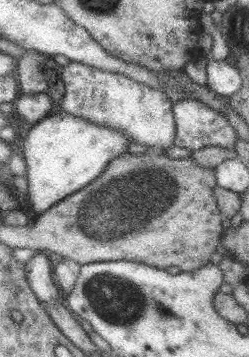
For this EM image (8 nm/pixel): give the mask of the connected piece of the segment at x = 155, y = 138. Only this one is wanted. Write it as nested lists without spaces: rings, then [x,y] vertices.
[[[70,61],[63,67],[62,80],[66,92],[61,109],[68,114],[120,129],[133,142],[150,146],[153,152],[162,153],[173,146],[176,132],[173,103],[163,90],[152,88],[125,74],[76,61]]]

